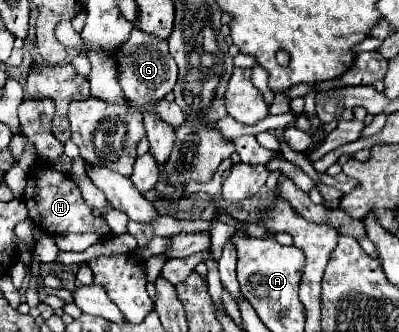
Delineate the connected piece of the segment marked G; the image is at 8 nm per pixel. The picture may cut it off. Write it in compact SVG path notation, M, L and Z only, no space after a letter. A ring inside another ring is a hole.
M134 28L130 40L118 52L118 80L124 90L124 96L138 108L144 106L154 108L156 102L164 100L164 96L174 90L176 76L178 76L178 68L168 52L168 44L164 40L158 40L156 36L150 36Z

